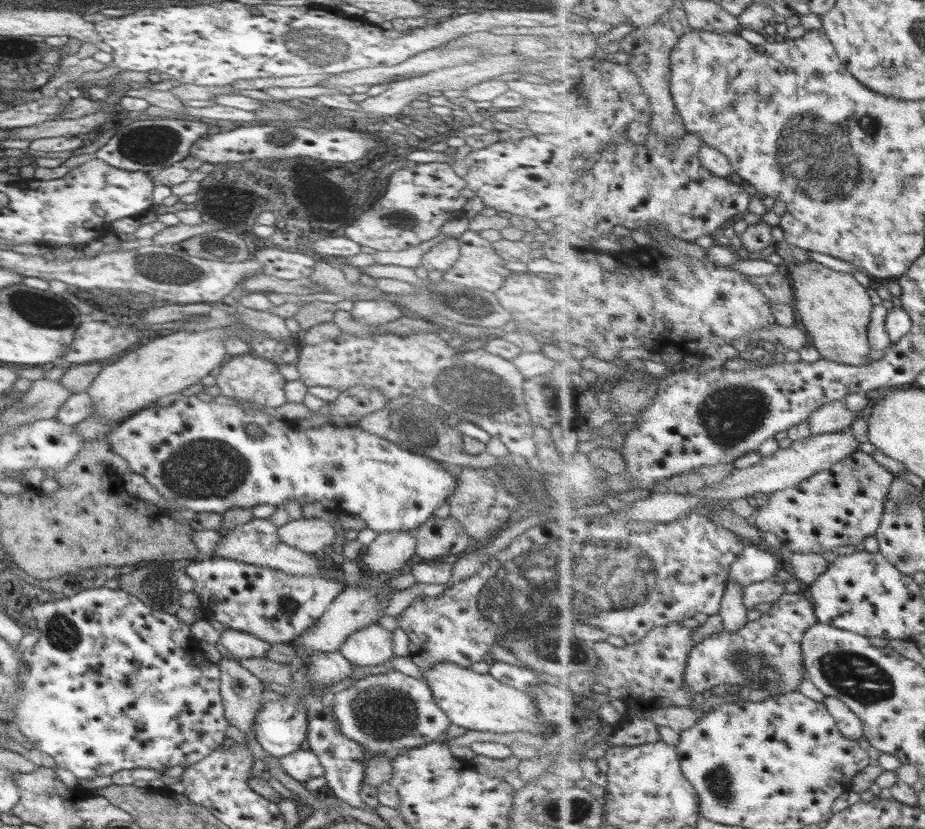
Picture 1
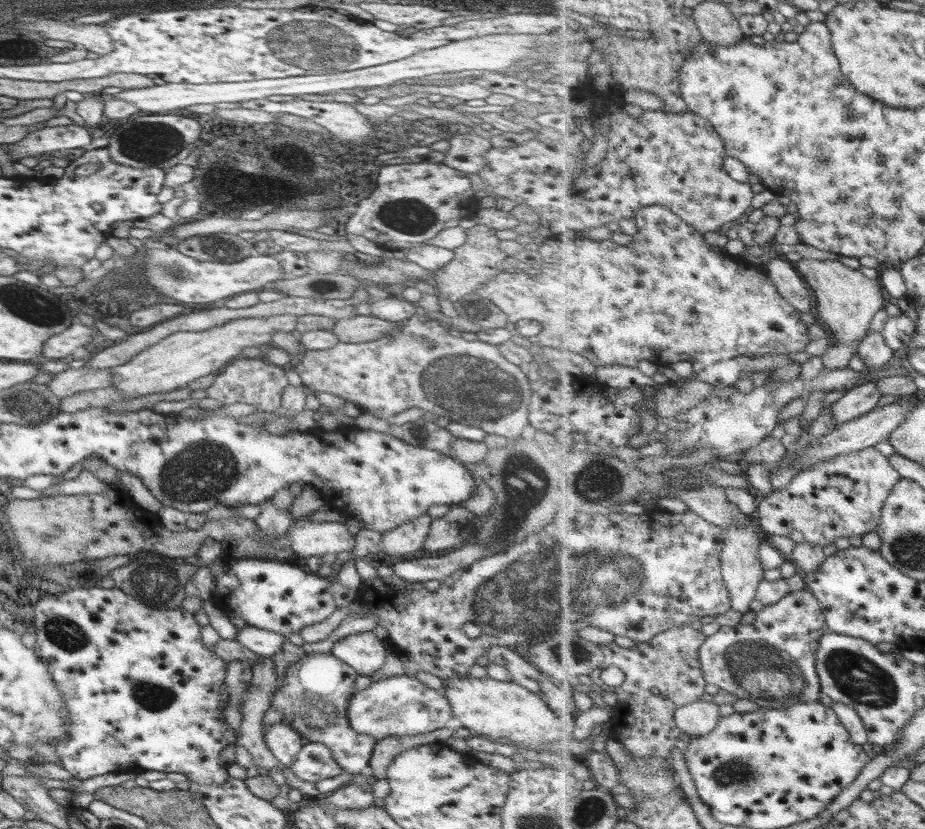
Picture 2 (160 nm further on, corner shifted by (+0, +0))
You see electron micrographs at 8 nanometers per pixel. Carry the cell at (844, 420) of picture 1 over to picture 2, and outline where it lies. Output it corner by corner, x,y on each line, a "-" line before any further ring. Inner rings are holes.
869,381
859,388
848,390
838,401
830,405
836,424
849,422
871,412
881,400
881,396
877,381

